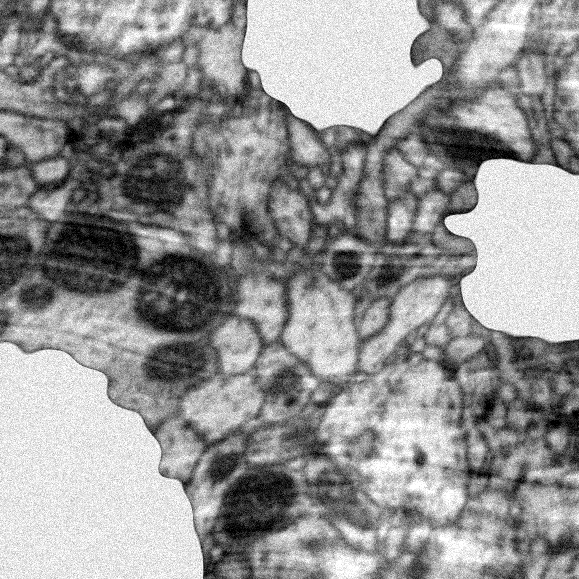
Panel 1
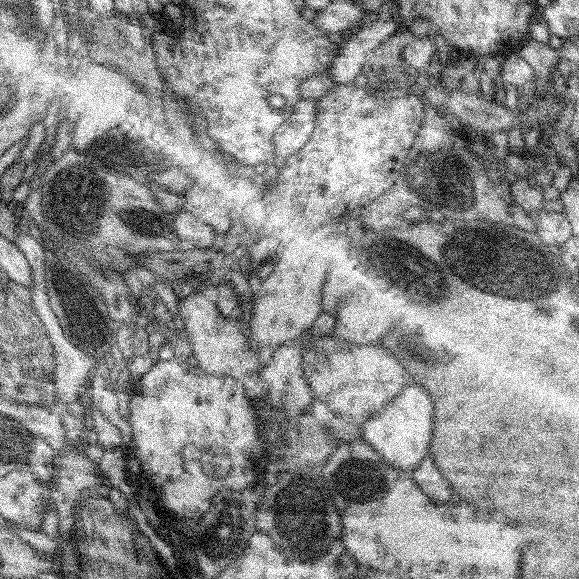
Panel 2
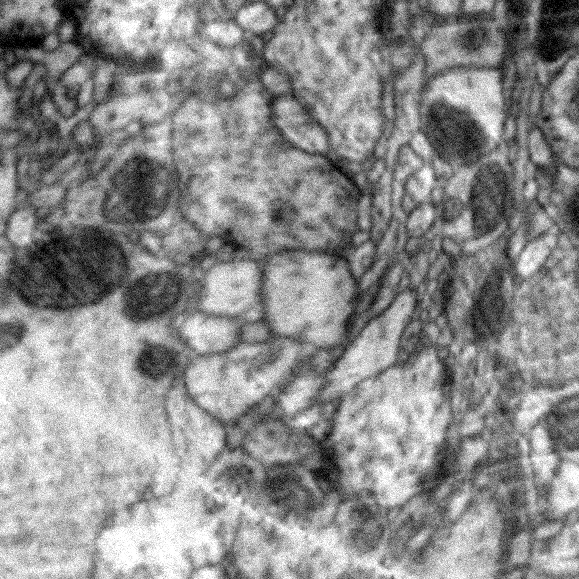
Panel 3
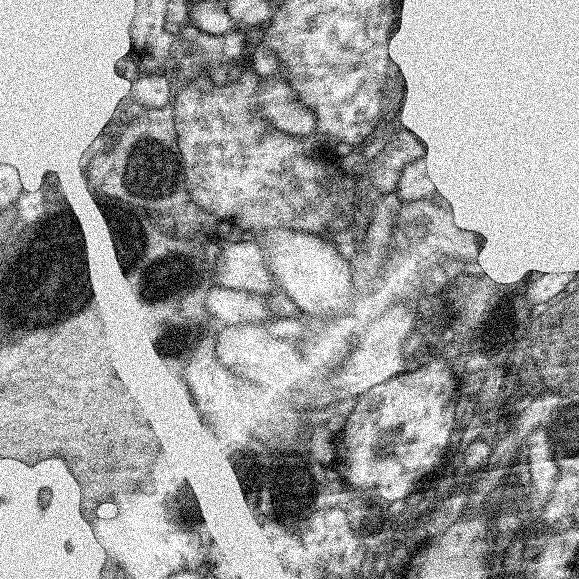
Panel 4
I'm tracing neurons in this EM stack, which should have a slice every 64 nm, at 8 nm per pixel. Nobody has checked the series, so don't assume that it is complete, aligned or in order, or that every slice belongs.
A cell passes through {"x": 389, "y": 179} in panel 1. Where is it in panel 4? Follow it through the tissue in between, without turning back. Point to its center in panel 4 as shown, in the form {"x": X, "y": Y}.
{"x": 383, "y": 172}

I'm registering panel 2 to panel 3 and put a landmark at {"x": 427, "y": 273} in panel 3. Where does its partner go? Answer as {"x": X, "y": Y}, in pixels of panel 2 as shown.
{"x": 178, "y": 285}

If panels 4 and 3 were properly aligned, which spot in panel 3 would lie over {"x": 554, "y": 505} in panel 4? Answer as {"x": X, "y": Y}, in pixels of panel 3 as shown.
{"x": 559, "y": 497}

